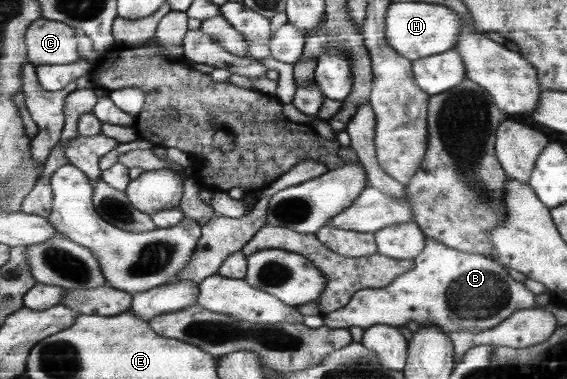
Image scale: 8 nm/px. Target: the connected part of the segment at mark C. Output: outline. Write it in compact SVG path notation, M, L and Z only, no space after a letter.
M44 17L35 21L27 33L29 61L37 66L71 64L83 59L76 28L66 22Z

